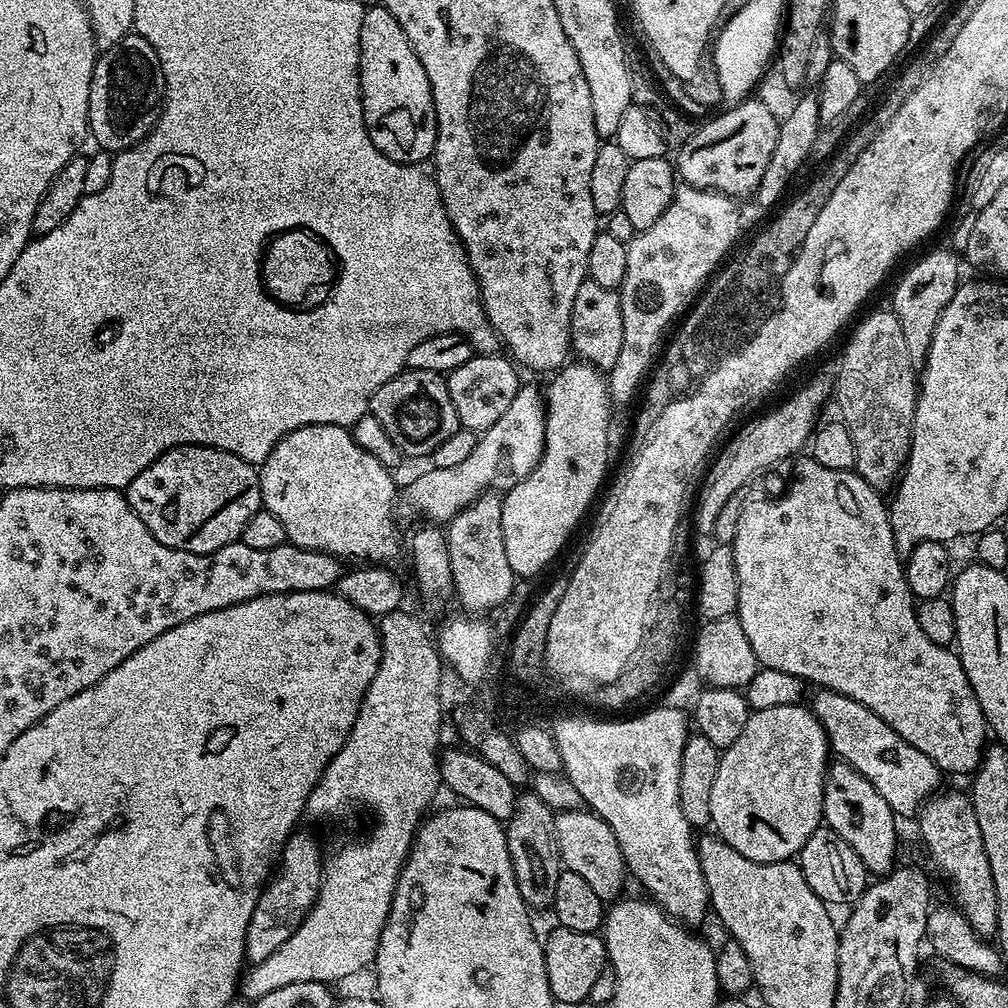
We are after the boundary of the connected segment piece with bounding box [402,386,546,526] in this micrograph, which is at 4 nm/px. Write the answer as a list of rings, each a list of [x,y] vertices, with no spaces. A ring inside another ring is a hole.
[[[521,386],[510,402],[510,410],[494,422],[485,432],[479,433],[476,445],[469,455],[450,469],[429,467],[429,472],[416,476],[402,488],[402,504],[421,516],[421,521],[437,526],[447,525],[466,506],[479,496],[493,490],[507,490],[518,486],[540,464],[544,453],[544,418],[546,400],[536,388]]]

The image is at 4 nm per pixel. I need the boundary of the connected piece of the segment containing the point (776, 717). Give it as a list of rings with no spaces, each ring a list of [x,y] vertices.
[[[798,703],[753,711],[737,740],[723,749],[714,786],[710,790],[711,827],[715,835],[754,862],[773,864],[779,860],[792,860],[812,831],[821,827],[824,781],[830,767],[828,756],[828,736],[811,707]]]

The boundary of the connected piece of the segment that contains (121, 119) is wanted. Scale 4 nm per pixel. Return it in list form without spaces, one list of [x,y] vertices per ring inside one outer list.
[[[129,34],[113,48],[101,51],[90,82],[88,131],[91,139],[96,139],[99,147],[109,154],[133,148],[155,126],[158,115],[157,101],[155,104],[148,100],[144,92],[160,94],[163,90],[162,66],[158,62],[158,54],[154,54],[154,46],[150,46],[146,38]]]

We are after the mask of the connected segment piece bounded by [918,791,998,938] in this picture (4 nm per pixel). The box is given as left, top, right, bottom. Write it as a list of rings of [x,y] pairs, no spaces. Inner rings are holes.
[[[967,791],[943,792],[925,800],[919,809],[920,836],[933,862],[940,867],[941,874],[952,883],[952,892],[956,895],[955,907],[959,908],[979,936],[995,937],[998,894],[994,890],[994,874],[990,874],[990,858],[986,858],[978,814],[974,814],[974,806]]]

